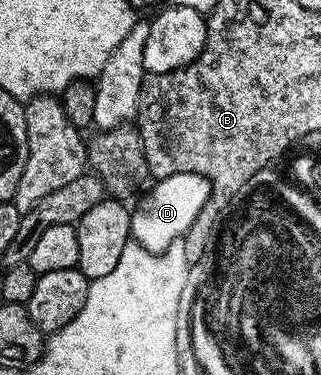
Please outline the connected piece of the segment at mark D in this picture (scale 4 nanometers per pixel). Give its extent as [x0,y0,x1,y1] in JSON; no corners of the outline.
[131,174,209,252]

